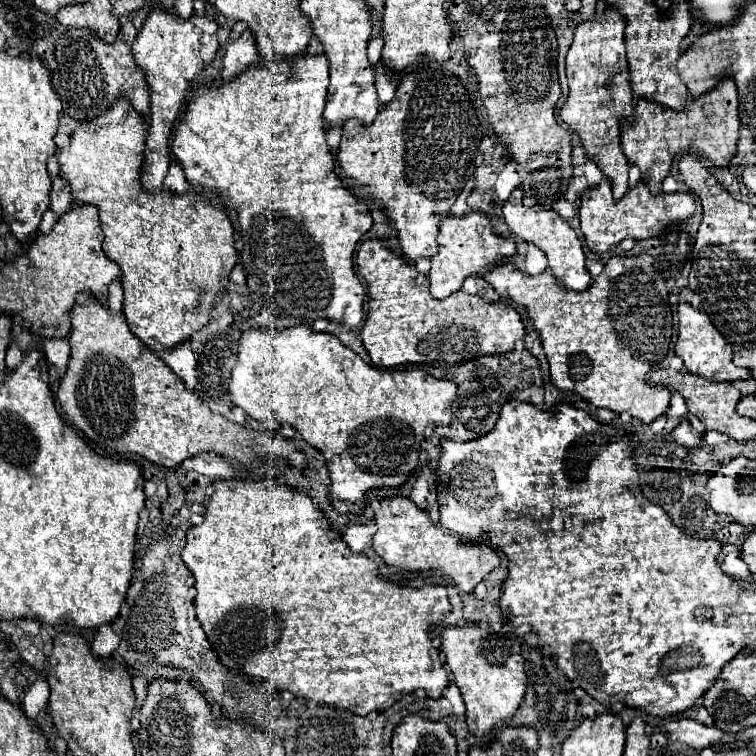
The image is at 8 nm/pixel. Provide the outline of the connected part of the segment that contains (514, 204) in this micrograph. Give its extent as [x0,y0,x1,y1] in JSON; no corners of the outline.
[502,186,592,290]

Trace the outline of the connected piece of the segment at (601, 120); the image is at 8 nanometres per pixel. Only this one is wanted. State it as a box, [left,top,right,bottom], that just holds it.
[560,8,634,198]

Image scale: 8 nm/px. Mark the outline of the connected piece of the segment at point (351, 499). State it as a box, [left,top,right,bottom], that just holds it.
[228,324,456,514]

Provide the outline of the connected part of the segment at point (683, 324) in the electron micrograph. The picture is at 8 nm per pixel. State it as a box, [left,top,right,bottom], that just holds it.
[676,300,750,382]

